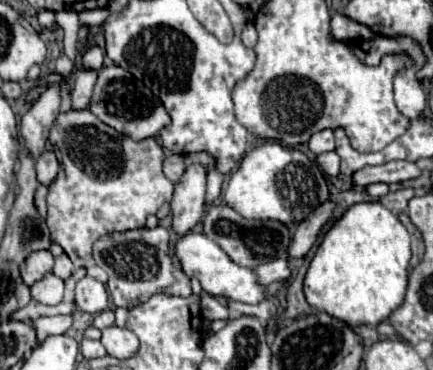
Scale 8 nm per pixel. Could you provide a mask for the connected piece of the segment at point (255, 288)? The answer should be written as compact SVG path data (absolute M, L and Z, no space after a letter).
M186 233L184 237L180 237L180 241L176 243L176 255L182 263L182 269L188 277L196 277L202 285L202 289L214 297L230 297L234 301L242 301L242 303L250 303L256 305L260 301L266 299L266 287L260 285L256 271L242 267L238 263L234 263L210 237L206 237L204 233Z

